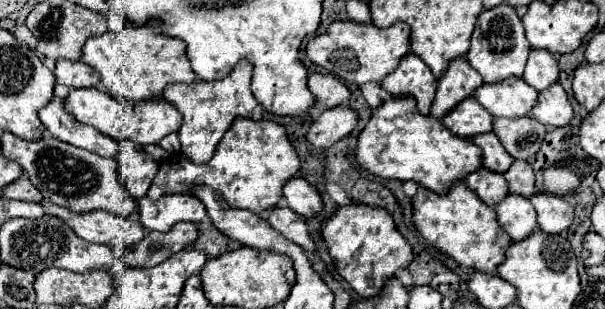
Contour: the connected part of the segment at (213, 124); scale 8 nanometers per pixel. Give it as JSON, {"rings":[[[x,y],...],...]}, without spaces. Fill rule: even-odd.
{"rings":[[[240,61],[232,69],[232,73],[222,81],[194,81],[190,85],[176,83],[164,89],[164,99],[176,105],[176,109],[184,115],[184,123],[178,131],[178,137],[182,143],[182,153],[192,163],[208,163],[214,155],[218,141],[230,129],[234,119],[252,117],[254,107],[258,103],[250,91],[250,81],[252,81],[252,65],[248,61]]]}

